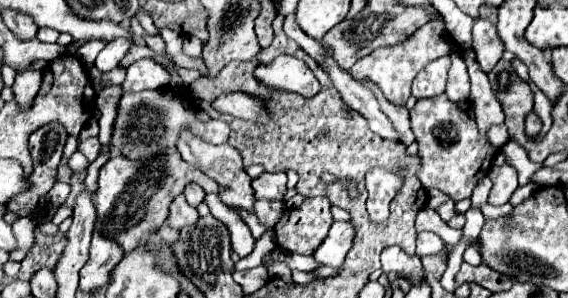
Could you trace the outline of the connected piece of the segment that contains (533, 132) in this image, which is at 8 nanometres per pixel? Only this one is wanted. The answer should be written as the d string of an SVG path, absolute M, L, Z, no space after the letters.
M530 111L530 113L526 115L526 135L528 135L528 137L536 137L540 127L542 127L540 117L538 117L534 111Z

